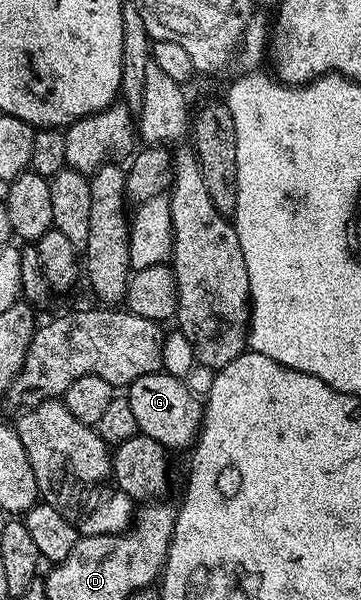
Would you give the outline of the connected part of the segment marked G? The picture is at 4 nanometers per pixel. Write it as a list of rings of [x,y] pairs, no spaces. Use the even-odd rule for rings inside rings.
[[[157,371],[140,377],[128,388],[128,398],[132,405],[132,414],[136,416],[136,425],[141,434],[152,437],[164,448],[189,448],[197,440],[202,429],[203,400],[190,392],[190,387],[179,376],[167,375]]]

